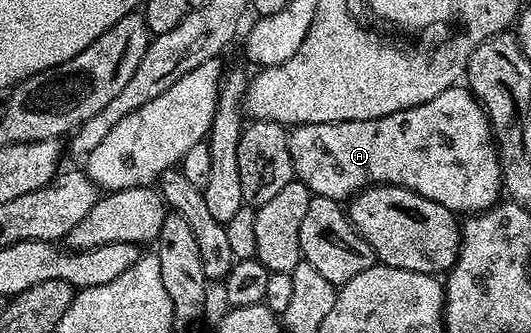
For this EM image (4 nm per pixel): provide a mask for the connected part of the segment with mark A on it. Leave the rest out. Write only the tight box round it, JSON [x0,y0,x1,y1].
[288,83,502,215]

